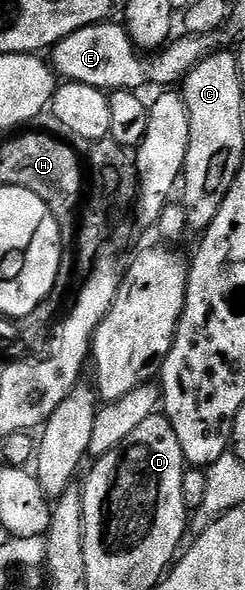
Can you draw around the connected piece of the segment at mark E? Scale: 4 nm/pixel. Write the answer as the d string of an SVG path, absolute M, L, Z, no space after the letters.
M106 22L103 24L92 24L83 26L83 30L75 30L75 34L67 34L58 44L54 44L51 49L51 67L62 81L75 84L86 84L95 86L102 90L141 90L144 84L165 84L161 86L177 86L184 81L185 75L195 67L200 60L218 51L218 37L212 36L191 36L182 35L182 40L174 39L153 54L142 54L133 44L133 39L129 36L129 31L125 29L124 23Z

